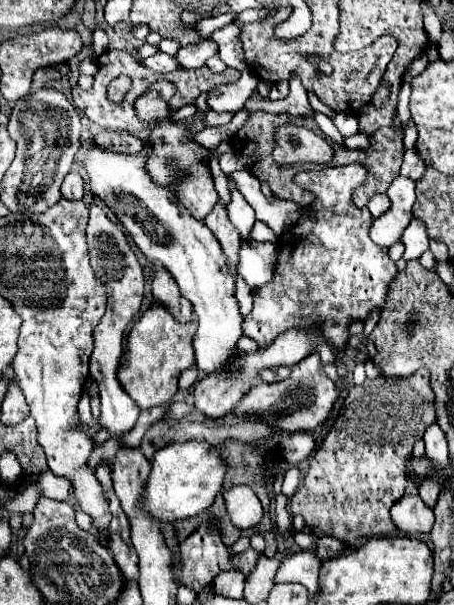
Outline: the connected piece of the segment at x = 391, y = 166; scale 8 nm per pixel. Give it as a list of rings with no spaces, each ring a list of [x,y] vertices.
[[[394,118],[396,130],[382,128],[372,136],[372,142],[380,142],[380,152],[378,146],[374,144],[368,152],[364,152],[366,168],[370,168],[370,176],[364,186],[358,186],[353,194],[353,202],[358,208],[364,208],[366,202],[378,193],[386,193],[392,181],[400,174],[400,164],[402,164],[402,128],[398,118]]]

